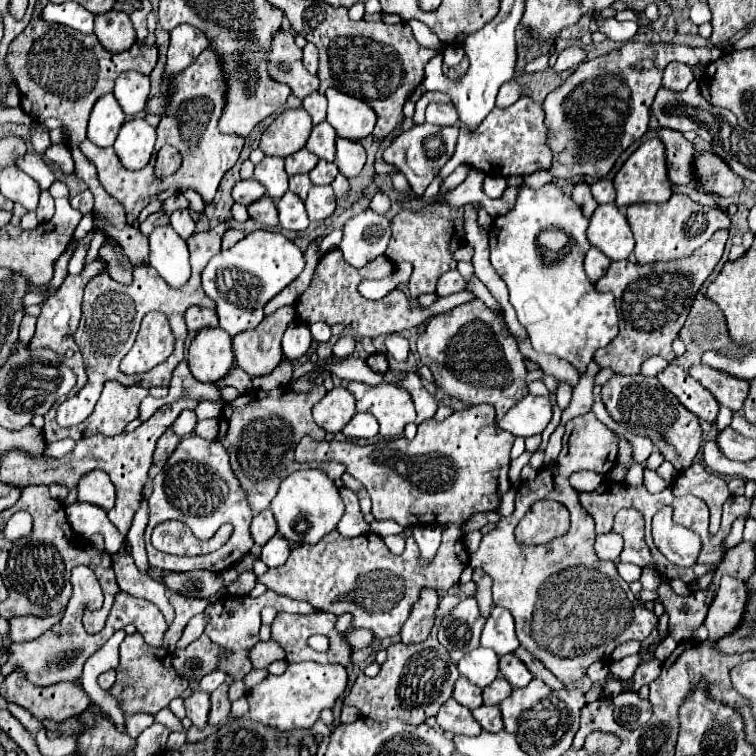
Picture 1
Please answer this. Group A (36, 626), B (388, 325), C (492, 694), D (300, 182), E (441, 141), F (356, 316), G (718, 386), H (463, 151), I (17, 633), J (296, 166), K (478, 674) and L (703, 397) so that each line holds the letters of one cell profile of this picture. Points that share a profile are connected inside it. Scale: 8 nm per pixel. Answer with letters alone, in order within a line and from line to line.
A I
B F
C
D
E
G
H
J
K
L

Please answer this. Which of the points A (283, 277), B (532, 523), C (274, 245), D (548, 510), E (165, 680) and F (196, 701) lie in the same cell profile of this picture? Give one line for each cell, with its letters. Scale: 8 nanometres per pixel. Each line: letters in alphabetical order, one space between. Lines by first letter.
A C
B D
E
F

